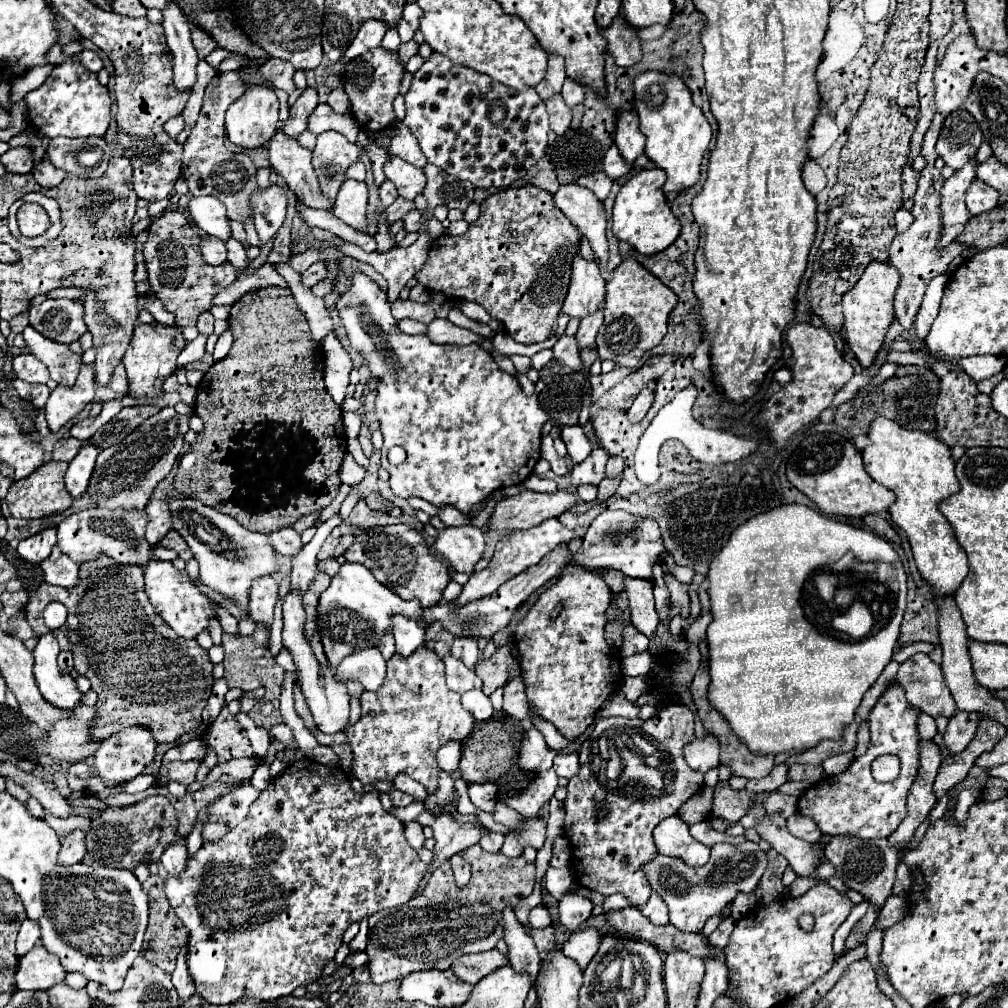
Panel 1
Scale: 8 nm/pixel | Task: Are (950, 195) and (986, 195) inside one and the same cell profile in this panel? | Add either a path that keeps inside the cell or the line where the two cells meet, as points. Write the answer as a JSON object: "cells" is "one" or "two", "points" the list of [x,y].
{"cells":"two","points":[[971,215],[965,203],[965,193],[966,190],[969,188],[971,181],[976,177]]}

